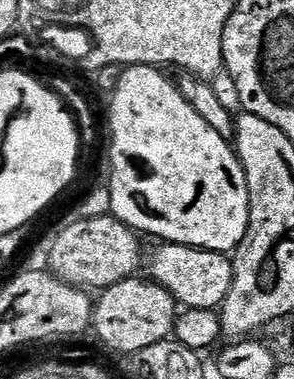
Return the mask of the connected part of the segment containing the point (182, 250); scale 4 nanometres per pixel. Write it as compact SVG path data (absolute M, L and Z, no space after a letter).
M174 242L157 244L153 255L148 255L148 277L158 282L182 307L191 310L217 310L225 303L233 283L233 259L229 254L214 250L200 250L194 246L180 246Z

